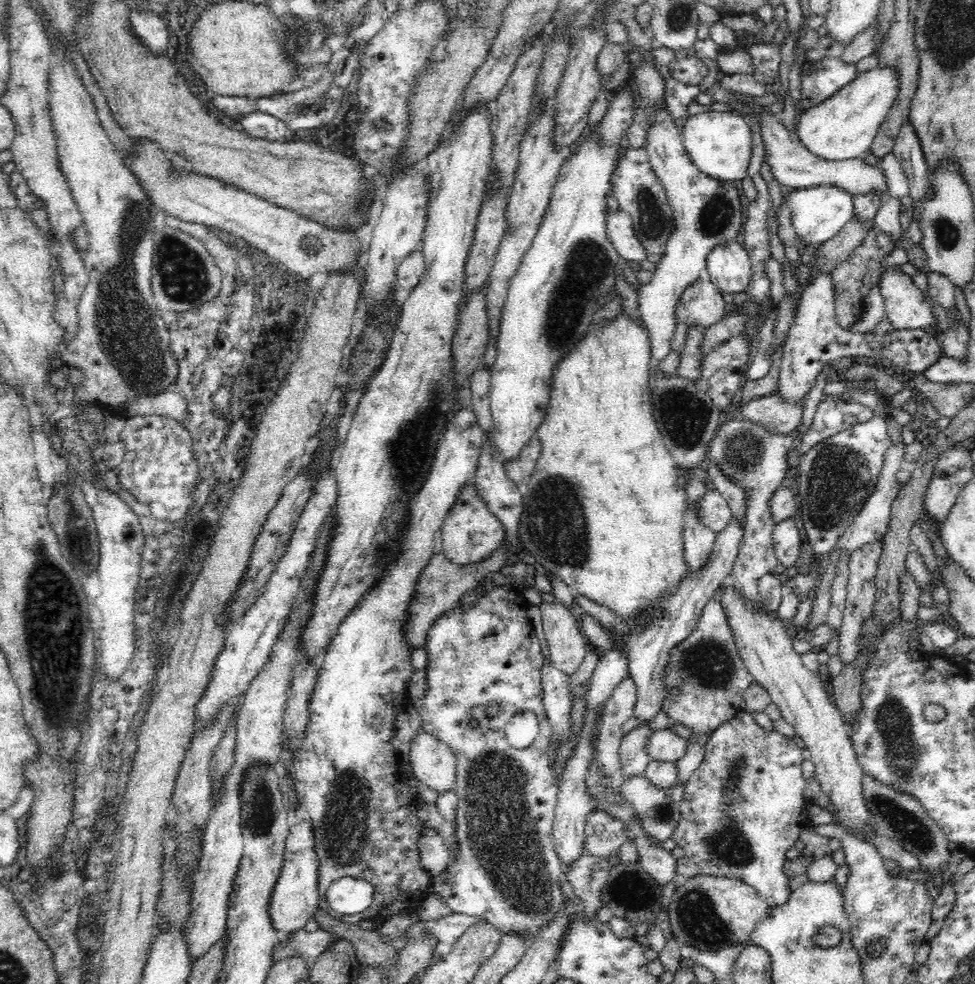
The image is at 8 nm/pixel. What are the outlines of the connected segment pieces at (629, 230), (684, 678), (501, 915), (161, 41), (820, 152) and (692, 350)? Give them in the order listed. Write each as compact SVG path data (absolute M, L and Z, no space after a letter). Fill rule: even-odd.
M607 210L605 225L607 228L608 238L619 252L622 260L641 262L646 259L646 251L643 244L636 236L630 215L622 210Z
M712 597L704 605L690 636L669 650L668 664L661 678L665 688L661 712L690 728L691 736L708 734L742 710L744 691L754 681L736 648L724 609L719 599Z
M496 585L492 590L487 590L480 594L478 602L471 608L462 609L460 601L458 601L446 614L443 614L438 620L432 623L431 629L427 632L425 642L425 651L427 654L426 671L426 688L424 697L415 702L416 710L420 713L421 730L435 736L438 740L445 742L456 755L456 783L454 793L458 798L458 809L455 817L455 836L457 836L457 844L459 854L448 860L446 868L440 874L432 874L430 876L430 888L428 893L436 893L442 897L442 901L450 908L451 913L464 914L479 918L487 924L494 926L503 934L521 934L527 936L528 946L531 939L538 934L538 930L546 927L556 916L557 913L565 906L564 894L560 887L560 876L562 876L562 863L558 857L553 842L553 822L555 818L555 808L557 807L558 785L552 769L552 742L551 742L551 724L547 717L544 706L544 695L542 688L542 664L544 664L544 654L540 649L540 642L533 632L532 624L528 619L528 606L522 592L508 585ZM490 704L497 704L501 711L494 717L490 718L486 715L486 708ZM529 710L533 712L539 722L539 734L535 738L531 749L524 750L514 748L505 739L505 726L509 723L510 717L519 712Z
M147 9L130 10L132 32L138 35L144 45L156 55L166 53L168 46L168 26L162 14Z
M879 65L868 72L858 72L842 89L838 90L831 98L820 102L812 108L805 109L800 115L798 124L794 129L801 143L814 155L823 160L848 160L863 156L872 146L876 134L890 107L894 104L898 90L900 90L898 72L891 66Z
M690 327L685 347L680 352L681 362L676 372L678 377L688 379L694 383L701 378L701 368L703 365L702 357L702 338L706 334L706 329L702 327Z

